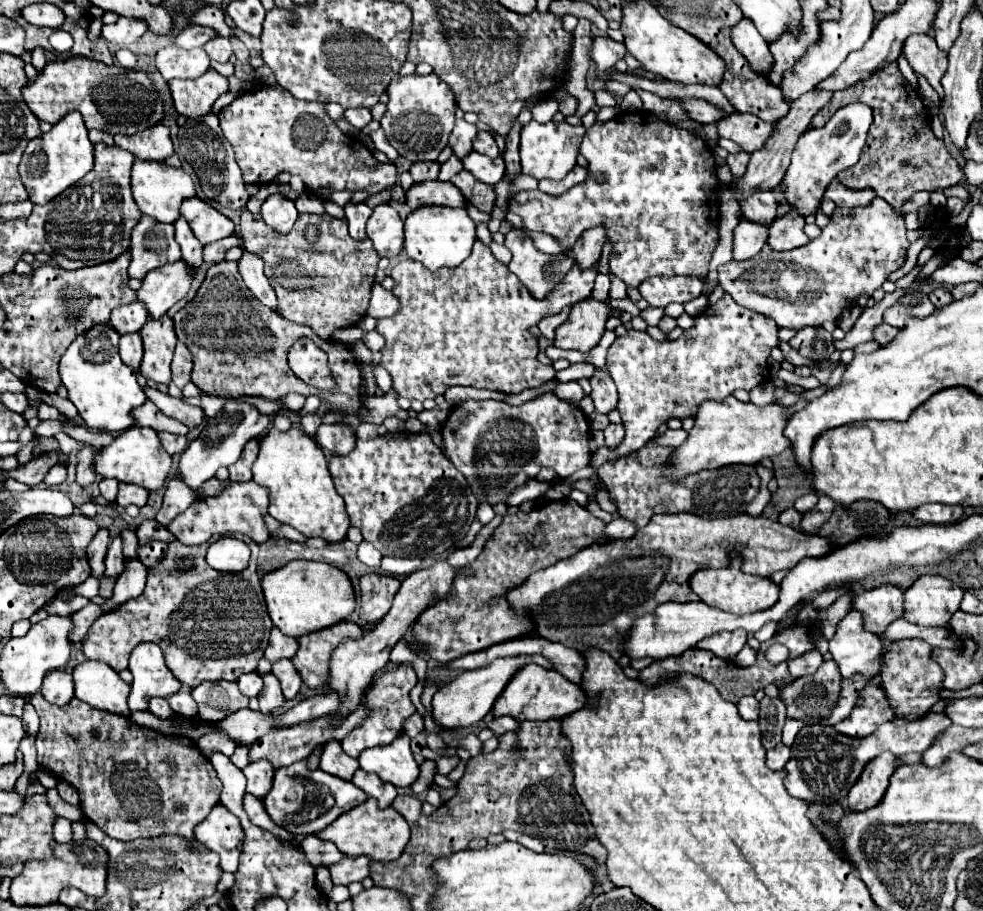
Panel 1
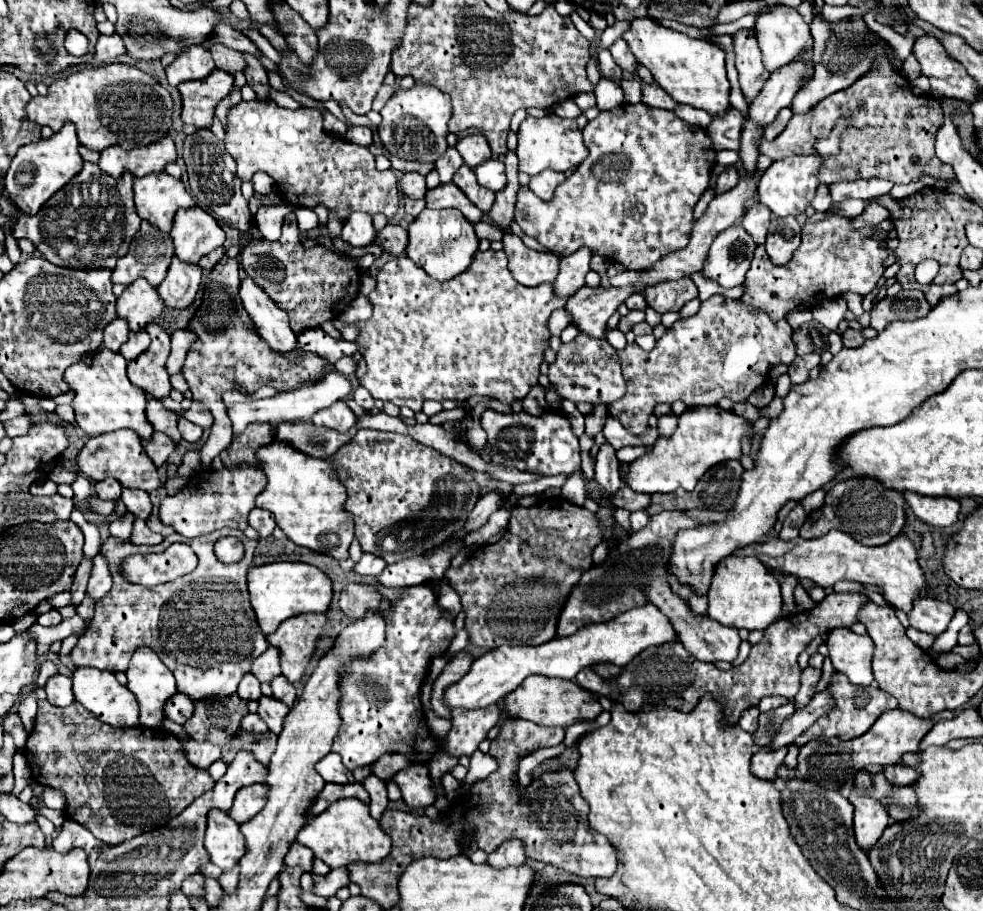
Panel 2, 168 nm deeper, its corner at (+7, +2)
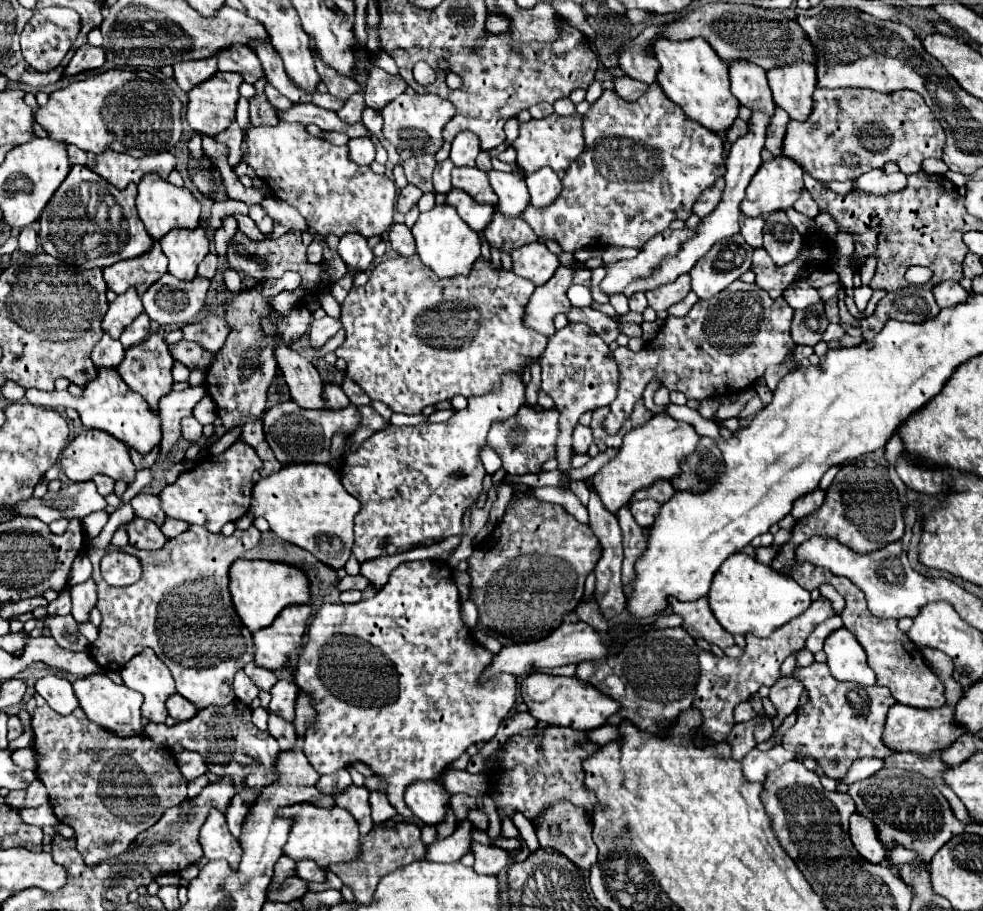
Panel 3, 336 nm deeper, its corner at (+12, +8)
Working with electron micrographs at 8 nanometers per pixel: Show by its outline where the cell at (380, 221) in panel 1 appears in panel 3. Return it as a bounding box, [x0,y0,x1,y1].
[388,225,416,257]

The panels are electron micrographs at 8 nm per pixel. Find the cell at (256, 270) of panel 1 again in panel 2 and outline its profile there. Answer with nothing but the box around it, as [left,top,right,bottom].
[239,275,297,353]

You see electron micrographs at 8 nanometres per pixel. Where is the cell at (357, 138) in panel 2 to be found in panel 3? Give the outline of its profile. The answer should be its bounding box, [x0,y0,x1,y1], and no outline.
[348,137,376,165]

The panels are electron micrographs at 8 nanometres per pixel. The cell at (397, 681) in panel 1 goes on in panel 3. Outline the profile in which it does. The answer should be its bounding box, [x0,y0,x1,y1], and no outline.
[294,559,518,821]

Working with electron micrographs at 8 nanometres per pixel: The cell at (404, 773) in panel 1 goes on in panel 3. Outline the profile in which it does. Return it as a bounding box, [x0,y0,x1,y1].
[406,781,450,825]

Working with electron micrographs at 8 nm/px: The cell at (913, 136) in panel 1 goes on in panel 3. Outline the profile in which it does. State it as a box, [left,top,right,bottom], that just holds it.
[784,87,944,183]

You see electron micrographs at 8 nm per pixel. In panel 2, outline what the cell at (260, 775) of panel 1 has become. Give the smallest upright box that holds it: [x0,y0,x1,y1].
[229,783,269,823]

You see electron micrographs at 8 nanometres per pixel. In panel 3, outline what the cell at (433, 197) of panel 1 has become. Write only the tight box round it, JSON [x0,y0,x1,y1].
[446,189,496,233]

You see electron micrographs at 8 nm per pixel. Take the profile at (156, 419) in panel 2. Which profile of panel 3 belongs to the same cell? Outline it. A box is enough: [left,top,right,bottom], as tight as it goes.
[160,387,206,455]

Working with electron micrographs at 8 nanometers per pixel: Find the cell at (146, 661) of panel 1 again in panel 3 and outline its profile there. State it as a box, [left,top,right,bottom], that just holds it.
[120,649,176,723]

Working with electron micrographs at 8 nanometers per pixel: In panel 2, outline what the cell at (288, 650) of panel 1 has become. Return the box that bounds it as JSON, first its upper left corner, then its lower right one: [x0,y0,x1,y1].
[251,645,281,681]

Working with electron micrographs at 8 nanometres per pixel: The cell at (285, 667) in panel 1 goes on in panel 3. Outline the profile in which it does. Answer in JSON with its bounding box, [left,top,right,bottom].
[270,681,298,723]

